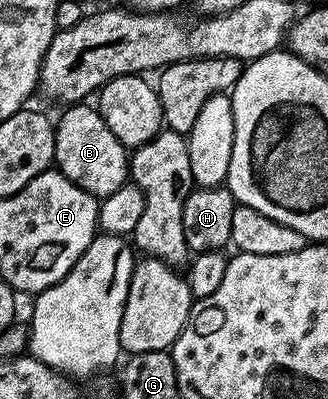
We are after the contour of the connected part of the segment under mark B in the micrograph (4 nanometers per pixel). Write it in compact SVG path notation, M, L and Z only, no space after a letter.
M79 102L65 109L62 117L57 117L54 126L54 164L57 171L63 172L80 190L101 198L120 190L128 183L130 165L128 150L118 141L116 134L108 130L104 118L97 107Z

